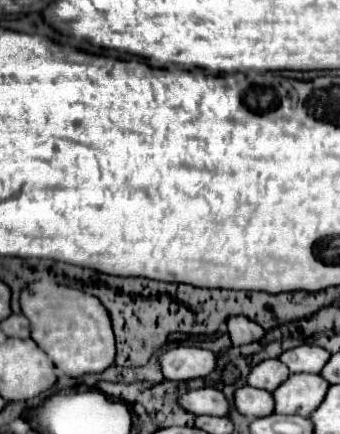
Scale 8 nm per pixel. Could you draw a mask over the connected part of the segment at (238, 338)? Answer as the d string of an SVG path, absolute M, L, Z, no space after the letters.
M234 315L228 317L228 335L232 339L232 345L242 345L242 343L250 343L250 341L258 341L258 337L262 337L264 329L258 327L254 321L250 321L244 315Z

